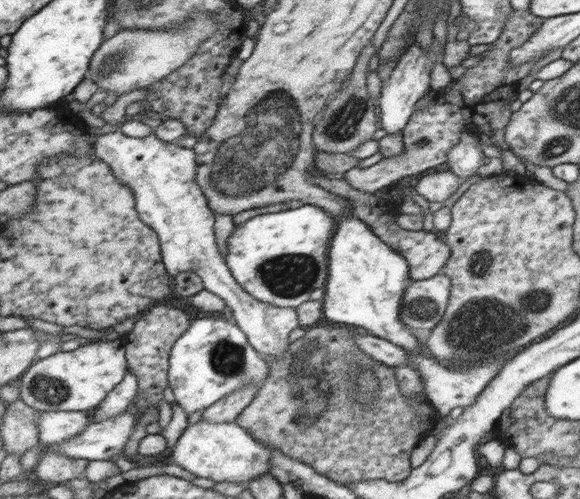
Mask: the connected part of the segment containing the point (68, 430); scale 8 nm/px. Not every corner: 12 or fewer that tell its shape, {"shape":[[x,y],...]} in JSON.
{"shape":[[41,411],[42,445],[60,444],[94,422],[80,411]]}

